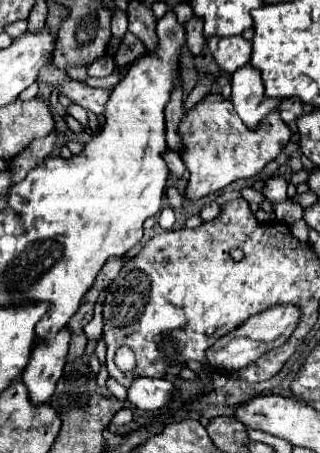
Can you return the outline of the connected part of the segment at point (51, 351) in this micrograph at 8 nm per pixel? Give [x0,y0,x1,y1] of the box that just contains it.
[21,328,69,406]

